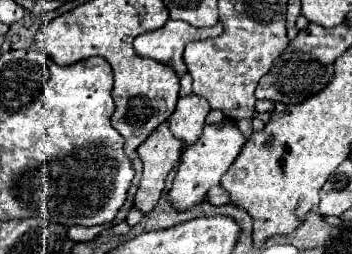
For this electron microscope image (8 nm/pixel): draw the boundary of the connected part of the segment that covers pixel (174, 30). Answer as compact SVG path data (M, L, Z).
M167 20L167 24L163 28L137 36L133 46L139 56L153 58L157 62L165 62L165 64L173 66L179 72L179 76L183 76L187 72L187 68L183 64L185 46L193 40L215 38L221 32L223 32L221 22L217 22L211 28L195 28L181 20Z

